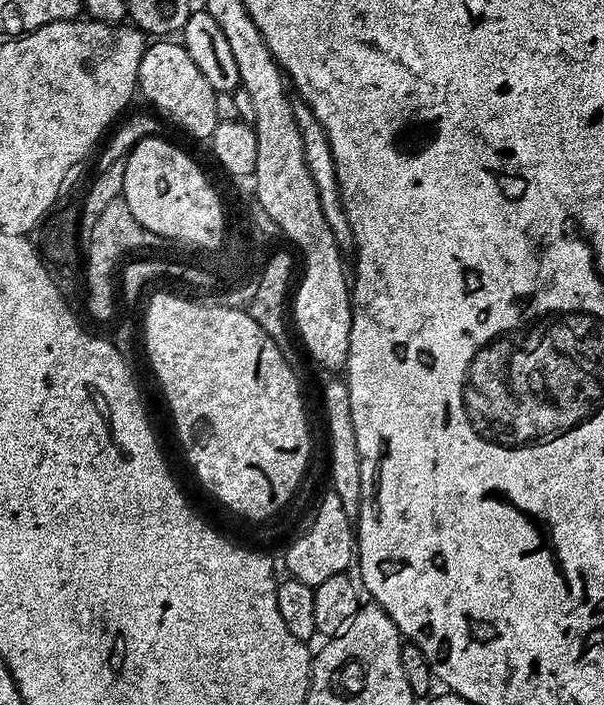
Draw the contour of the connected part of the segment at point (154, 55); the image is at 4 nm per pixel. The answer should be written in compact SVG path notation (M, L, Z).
M160 38L145 47L138 70L139 95L144 95L161 117L169 116L182 131L204 142L211 141L220 123L218 113L214 110L217 92L212 89L210 82L206 82L202 70L198 70L198 65L194 63L194 58L190 58L183 43L176 41L175 44L174 41L172 38Z

